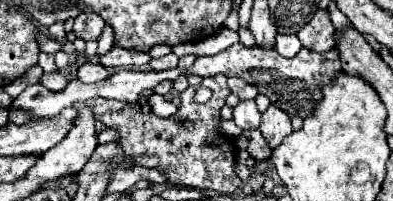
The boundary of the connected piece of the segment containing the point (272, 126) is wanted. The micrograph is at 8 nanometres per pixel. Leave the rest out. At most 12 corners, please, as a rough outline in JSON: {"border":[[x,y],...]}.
{"border":[[275,105],[263,113],[259,129],[269,147],[291,135],[291,117]]}

